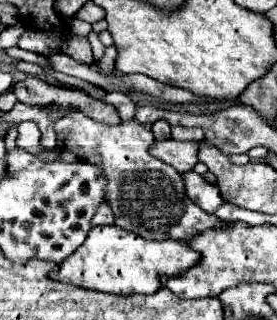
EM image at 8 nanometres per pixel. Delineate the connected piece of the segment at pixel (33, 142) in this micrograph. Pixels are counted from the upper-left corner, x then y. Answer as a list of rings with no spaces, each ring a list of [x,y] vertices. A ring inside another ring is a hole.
[[[25,121],[18,125],[16,146],[38,155],[41,159],[53,161],[55,153],[43,153],[40,146],[40,138],[41,132],[34,122]]]

